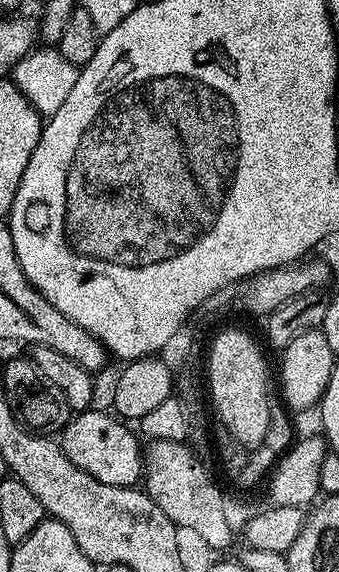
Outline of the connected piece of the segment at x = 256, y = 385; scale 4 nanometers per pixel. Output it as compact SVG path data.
M243 330L221 331L211 342L205 378L209 383L209 402L223 421L222 429L229 431L242 446L259 446L269 428L273 402L267 399L267 362L258 344Z

